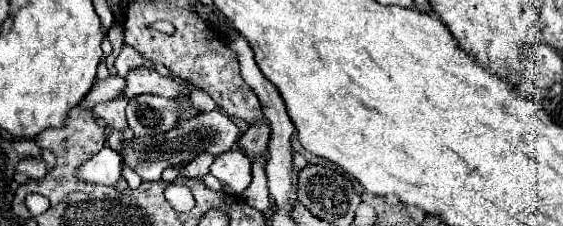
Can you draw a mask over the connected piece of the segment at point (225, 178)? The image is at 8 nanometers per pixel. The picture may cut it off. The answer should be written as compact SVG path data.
M232 147L214 159L214 163L210 165L210 173L222 183L224 193L240 197L252 181L250 167L252 161L238 147Z

